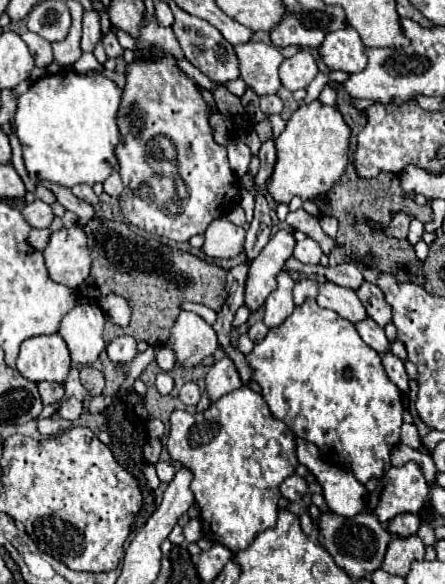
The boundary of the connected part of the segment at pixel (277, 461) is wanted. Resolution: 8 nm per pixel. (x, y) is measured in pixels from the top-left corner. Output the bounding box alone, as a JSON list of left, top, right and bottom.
[167,386,299,552]

